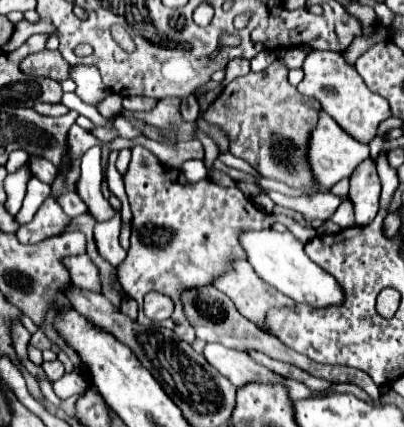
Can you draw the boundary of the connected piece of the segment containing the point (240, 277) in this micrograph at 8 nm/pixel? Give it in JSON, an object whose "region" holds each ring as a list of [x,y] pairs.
{"region":[[[237,261],[225,275],[221,275],[213,283],[219,291],[223,291],[239,309],[243,317],[265,329],[267,311],[273,307],[295,307],[297,303],[285,295],[281,295],[277,289],[269,287],[261,277],[249,267],[247,261]]]}

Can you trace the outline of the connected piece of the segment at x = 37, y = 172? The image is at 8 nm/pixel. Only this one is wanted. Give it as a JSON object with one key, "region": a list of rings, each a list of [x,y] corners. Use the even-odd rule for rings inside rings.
{"region":[[[29,159],[29,167],[31,167],[31,173],[35,177],[39,177],[41,181],[45,181],[45,183],[53,183],[53,177],[55,177],[55,173],[53,173],[53,165],[49,163],[49,161],[45,161],[45,159]]]}

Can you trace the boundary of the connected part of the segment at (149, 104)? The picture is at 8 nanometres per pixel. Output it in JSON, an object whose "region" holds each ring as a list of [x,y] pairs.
{"region":[[[125,97],[123,99],[123,109],[133,111],[133,113],[151,111],[155,109],[155,105],[157,105],[157,99],[149,99],[149,97]]]}

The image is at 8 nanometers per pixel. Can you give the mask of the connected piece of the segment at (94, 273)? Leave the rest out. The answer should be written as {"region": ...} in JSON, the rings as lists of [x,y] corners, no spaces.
{"region":[[[77,255],[77,257],[67,257],[65,267],[71,273],[71,281],[87,291],[97,291],[101,293],[101,279],[99,279],[99,269],[87,255]]]}

